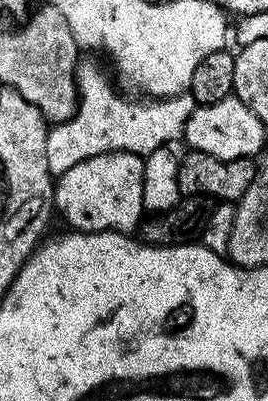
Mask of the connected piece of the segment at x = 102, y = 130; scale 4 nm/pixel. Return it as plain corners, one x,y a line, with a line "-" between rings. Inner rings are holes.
83,60
78,66
78,94
77,111
66,121
57,122
46,137
48,169
55,177
66,172
76,163
105,152
126,151
148,156
157,148
181,140
185,134
188,119
195,113
197,105
195,97
189,91
174,97
140,99
134,102
116,93
107,75
92,61

